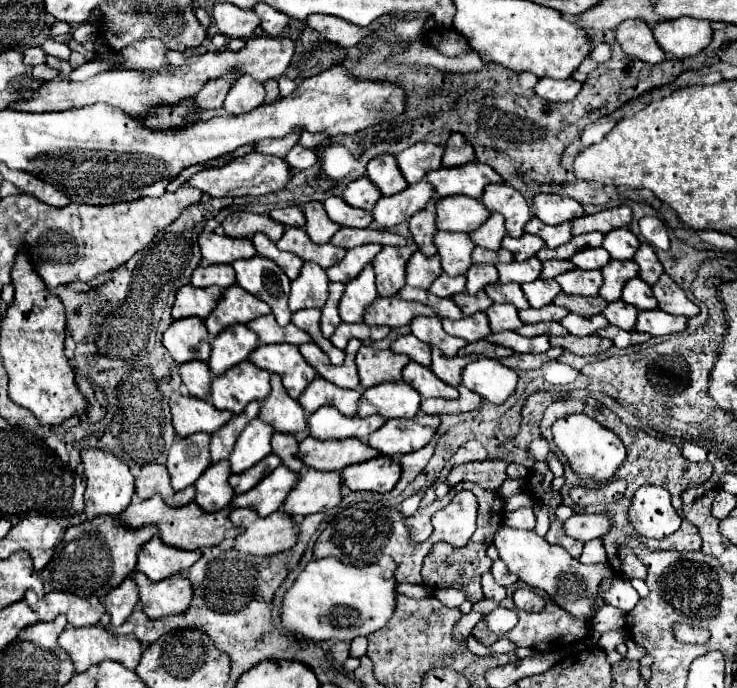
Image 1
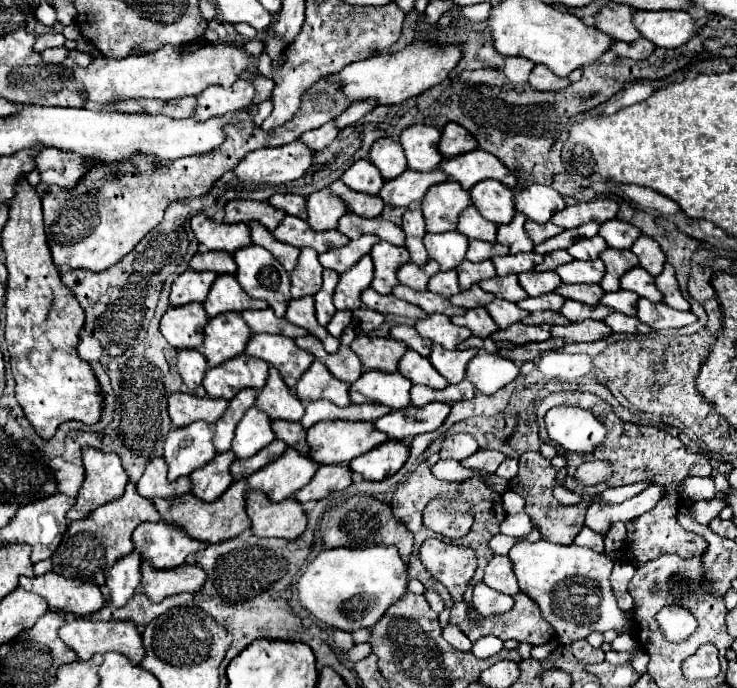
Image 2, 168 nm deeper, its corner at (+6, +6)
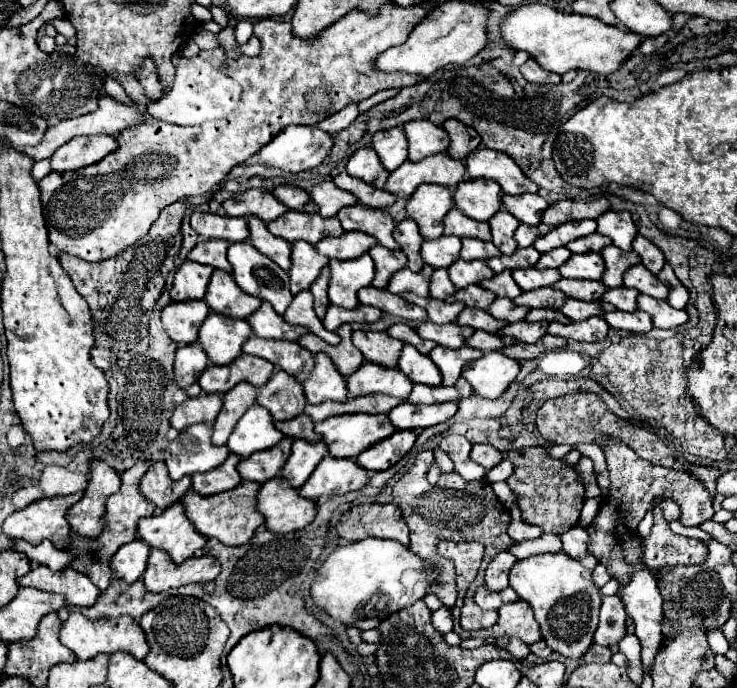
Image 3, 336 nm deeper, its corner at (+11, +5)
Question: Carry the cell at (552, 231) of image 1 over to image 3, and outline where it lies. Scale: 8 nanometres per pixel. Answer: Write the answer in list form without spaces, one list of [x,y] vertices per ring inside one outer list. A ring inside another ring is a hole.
[[[539,223],[537,227],[531,227],[531,225],[519,225],[519,229],[515,231],[515,241],[519,243],[519,247],[531,247],[533,241],[545,233],[549,233],[553,227],[551,225],[545,225],[545,223]]]

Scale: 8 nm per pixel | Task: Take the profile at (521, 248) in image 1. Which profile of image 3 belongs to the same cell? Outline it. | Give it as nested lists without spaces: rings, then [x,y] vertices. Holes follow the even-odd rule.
[[[499,211],[491,217],[489,221],[491,225],[491,233],[493,233],[493,243],[495,247],[503,253],[503,255],[513,255],[517,251],[517,241],[513,239],[515,229],[521,225],[511,213],[507,211]]]

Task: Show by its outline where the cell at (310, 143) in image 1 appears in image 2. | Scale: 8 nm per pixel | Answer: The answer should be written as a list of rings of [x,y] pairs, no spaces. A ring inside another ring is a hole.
[[[362,100],[362,102],[354,102],[342,116],[338,116],[336,118],[336,124],[338,124],[338,128],[346,128],[346,126],[350,126],[350,124],[354,124],[354,122],[358,122],[364,114],[368,114],[374,106],[378,106],[378,102],[376,100]]]

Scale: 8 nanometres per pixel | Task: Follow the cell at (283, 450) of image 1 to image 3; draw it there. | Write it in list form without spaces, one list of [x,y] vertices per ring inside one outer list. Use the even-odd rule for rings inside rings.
[[[297,415],[295,419],[289,421],[277,421],[275,427],[291,439],[303,439],[307,443],[317,443],[321,441],[321,437],[313,431],[313,421],[307,415]]]

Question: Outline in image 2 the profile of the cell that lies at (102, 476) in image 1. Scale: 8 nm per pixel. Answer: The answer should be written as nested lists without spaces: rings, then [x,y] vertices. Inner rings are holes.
[[[94,448],[82,450],[82,460],[86,468],[86,480],[78,492],[74,508],[68,512],[68,522],[82,520],[94,508],[122,496],[128,482],[126,470],[120,464],[120,458],[114,454],[104,454]]]

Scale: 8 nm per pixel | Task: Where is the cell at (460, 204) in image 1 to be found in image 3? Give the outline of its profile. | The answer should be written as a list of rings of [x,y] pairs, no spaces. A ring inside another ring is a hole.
[[[425,183],[407,201],[409,217],[419,225],[423,239],[443,235],[443,217],[453,209],[453,193],[449,187]]]

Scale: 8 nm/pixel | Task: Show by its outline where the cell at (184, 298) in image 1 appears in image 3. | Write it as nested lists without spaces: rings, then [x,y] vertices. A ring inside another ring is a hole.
[[[185,261],[179,271],[175,273],[173,287],[169,291],[171,301],[189,301],[189,299],[203,299],[209,277],[213,273],[213,267]]]

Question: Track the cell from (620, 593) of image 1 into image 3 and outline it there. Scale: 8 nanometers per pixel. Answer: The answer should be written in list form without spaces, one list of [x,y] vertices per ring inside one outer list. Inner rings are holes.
[[[617,595],[603,597],[599,627],[595,631],[595,643],[605,647],[617,645],[619,639],[625,635],[625,617],[625,605]]]

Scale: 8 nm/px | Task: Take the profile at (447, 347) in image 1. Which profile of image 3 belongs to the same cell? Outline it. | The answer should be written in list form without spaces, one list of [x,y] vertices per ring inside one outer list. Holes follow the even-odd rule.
[[[423,321],[417,327],[417,333],[421,339],[431,339],[437,345],[443,345],[447,349],[459,349],[465,345],[467,335],[471,335],[469,327],[459,327],[457,323],[447,323],[447,325],[437,325],[431,321]]]

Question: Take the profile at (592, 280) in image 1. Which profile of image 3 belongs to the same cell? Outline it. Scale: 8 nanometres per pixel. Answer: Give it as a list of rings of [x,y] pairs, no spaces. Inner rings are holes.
[[[599,253],[571,255],[571,259],[559,267],[561,277],[565,279],[599,279],[603,275],[605,263]]]

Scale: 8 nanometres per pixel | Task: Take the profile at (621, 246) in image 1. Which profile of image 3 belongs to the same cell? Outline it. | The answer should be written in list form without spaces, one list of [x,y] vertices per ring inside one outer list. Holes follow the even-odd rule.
[[[607,211],[601,217],[597,217],[597,233],[609,237],[613,245],[619,247],[621,251],[631,251],[631,243],[637,235],[637,229],[629,211],[623,213]]]

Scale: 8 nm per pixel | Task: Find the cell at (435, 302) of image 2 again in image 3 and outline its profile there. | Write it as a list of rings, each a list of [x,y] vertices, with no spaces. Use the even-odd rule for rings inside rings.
[[[401,293],[401,297],[405,297],[405,301],[409,301],[413,305],[421,305],[427,311],[429,321],[433,321],[433,323],[453,323],[465,307],[459,301],[445,303],[445,301],[437,301],[433,297],[417,297],[413,293]]]

